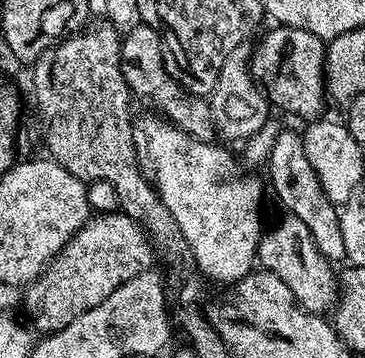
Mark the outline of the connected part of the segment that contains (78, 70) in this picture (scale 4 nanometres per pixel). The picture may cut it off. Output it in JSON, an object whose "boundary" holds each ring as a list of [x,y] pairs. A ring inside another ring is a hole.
{"boundary":[[[100,21],[95,25],[97,27],[85,26],[76,34],[61,39],[56,46],[43,51],[31,68],[32,91],[36,94],[36,107],[40,110],[40,123],[44,126],[47,154],[55,159],[58,165],[62,165],[62,169],[74,173],[74,177],[92,185],[101,184],[111,188],[116,194],[119,210],[129,215],[146,232],[152,240],[155,254],[159,258],[161,255],[168,262],[169,269],[180,273],[190,266],[190,252],[182,229],[178,229],[178,221],[174,221],[140,165],[134,119],[132,123],[131,103],[134,103],[134,99],[120,68],[121,32],[107,21]]]}

